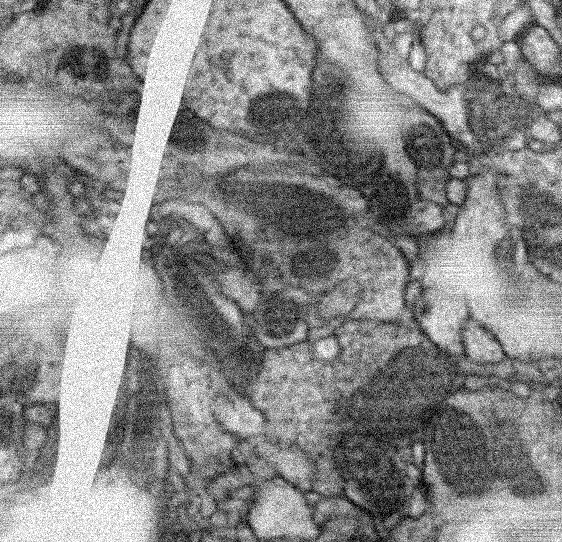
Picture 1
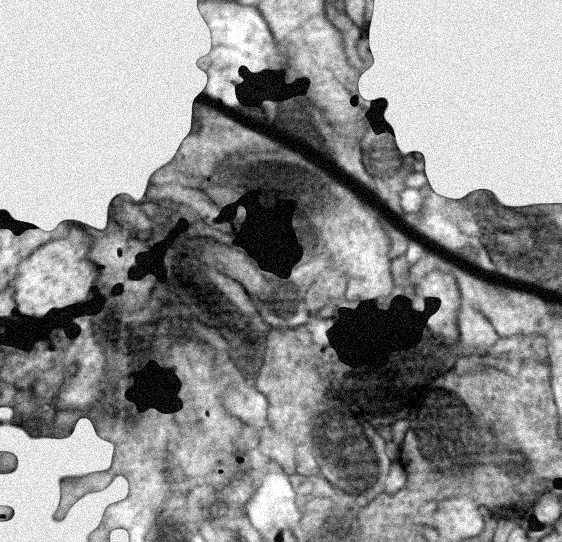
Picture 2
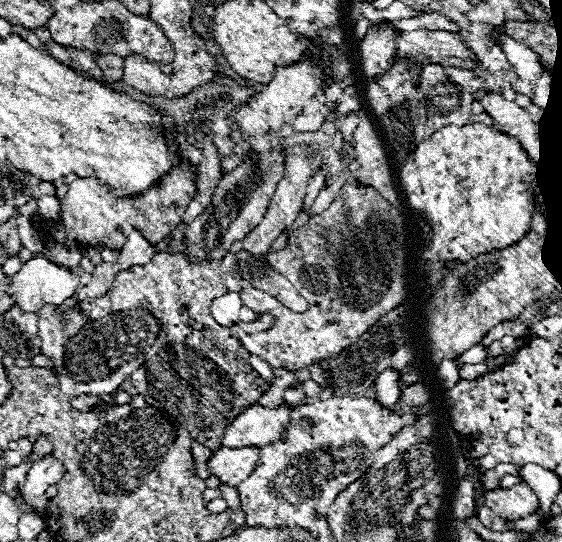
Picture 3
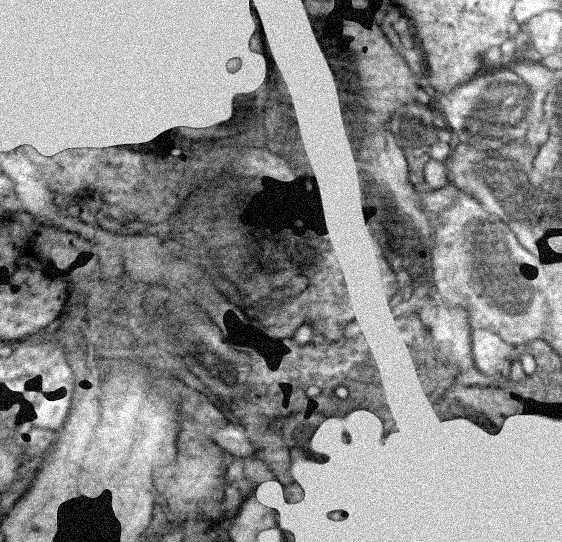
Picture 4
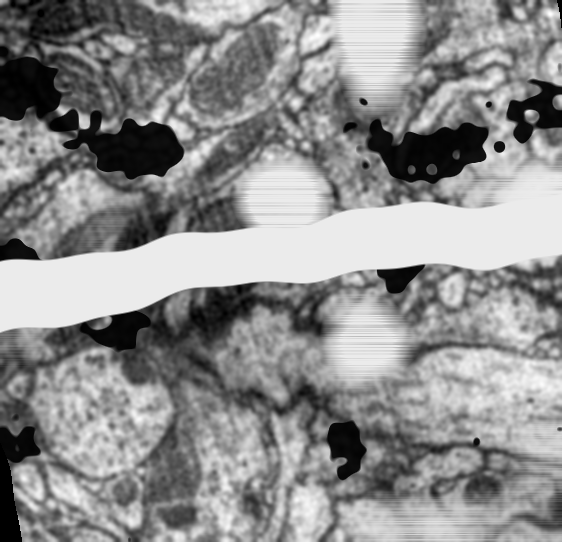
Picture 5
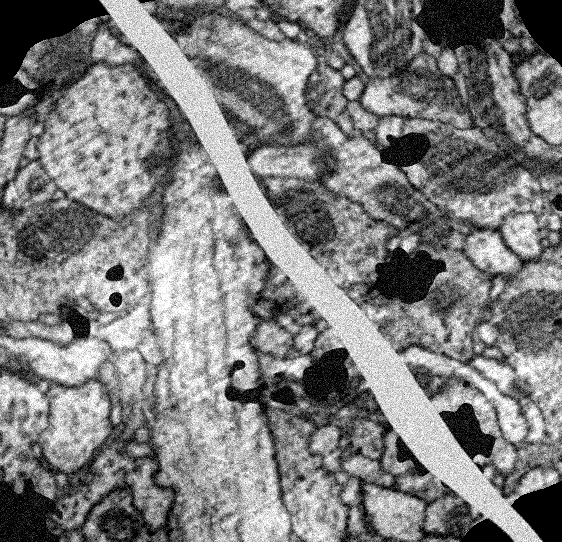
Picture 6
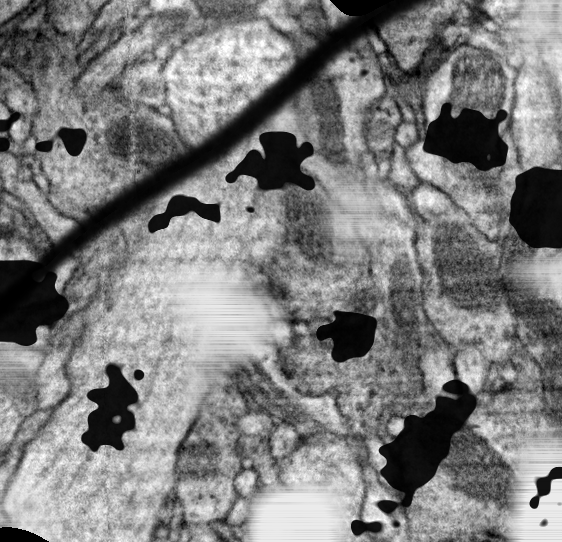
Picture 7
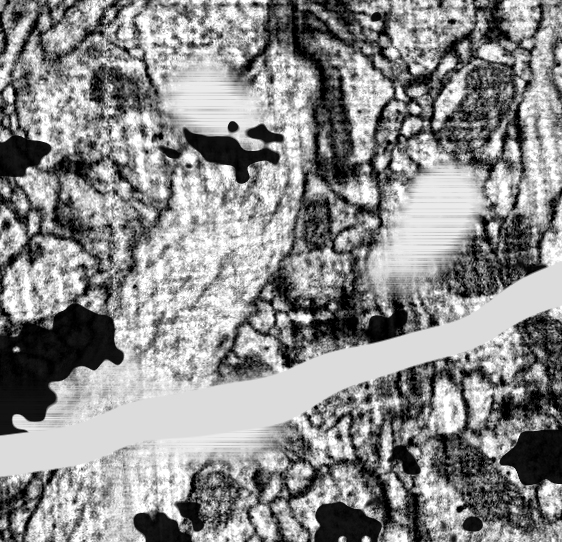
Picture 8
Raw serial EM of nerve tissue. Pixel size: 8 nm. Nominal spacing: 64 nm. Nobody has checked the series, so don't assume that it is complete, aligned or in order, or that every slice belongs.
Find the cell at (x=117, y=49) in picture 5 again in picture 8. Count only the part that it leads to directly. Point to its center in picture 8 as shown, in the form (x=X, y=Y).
(x=502, y=187)

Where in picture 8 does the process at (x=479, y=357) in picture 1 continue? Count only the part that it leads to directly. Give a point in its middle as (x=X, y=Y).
(x=477, y=391)

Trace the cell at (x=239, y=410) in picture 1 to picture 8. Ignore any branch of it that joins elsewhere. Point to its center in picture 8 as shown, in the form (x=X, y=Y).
(x=272, y=461)

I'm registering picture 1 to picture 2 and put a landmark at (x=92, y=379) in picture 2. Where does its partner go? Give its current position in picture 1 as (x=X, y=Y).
(x=54, y=377)

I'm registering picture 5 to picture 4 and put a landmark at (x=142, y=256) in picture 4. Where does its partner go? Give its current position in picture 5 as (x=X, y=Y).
(x=292, y=425)

